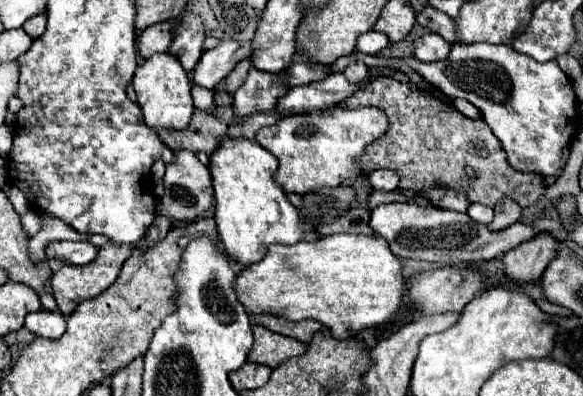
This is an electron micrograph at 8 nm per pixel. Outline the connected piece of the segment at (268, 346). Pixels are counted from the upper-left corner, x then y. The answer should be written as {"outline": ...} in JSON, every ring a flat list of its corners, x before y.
{"outline":[[253,325,253,335,255,335,255,341,253,341,251,353,247,357,251,363,269,365,275,369,277,365,285,363,287,359,303,355,307,351,305,343,279,335,279,333,273,333,263,325]]}

